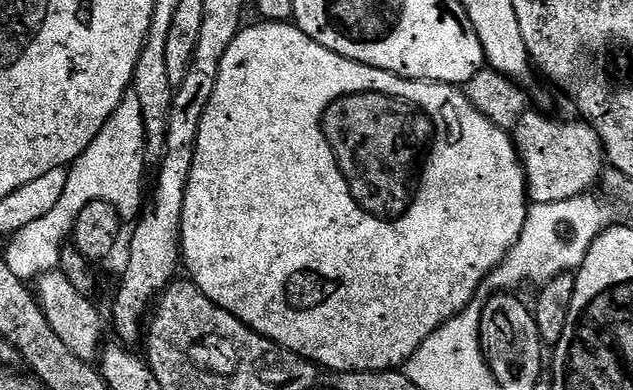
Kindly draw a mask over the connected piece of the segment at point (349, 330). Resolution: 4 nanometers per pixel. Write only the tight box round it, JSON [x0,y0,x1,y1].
[181,21,529,373]

